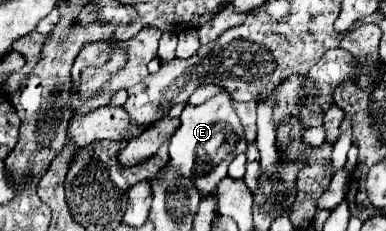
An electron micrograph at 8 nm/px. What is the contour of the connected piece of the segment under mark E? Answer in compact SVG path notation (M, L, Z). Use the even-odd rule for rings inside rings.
M220 93L202 105L188 103L180 115L180 121L182 125L170 141L170 171L178 171L178 175L186 175L186 179L194 179L194 185L202 197L214 195L218 183L228 175L230 161L236 155L246 153L244 131L232 107L232 99L228 93Z

